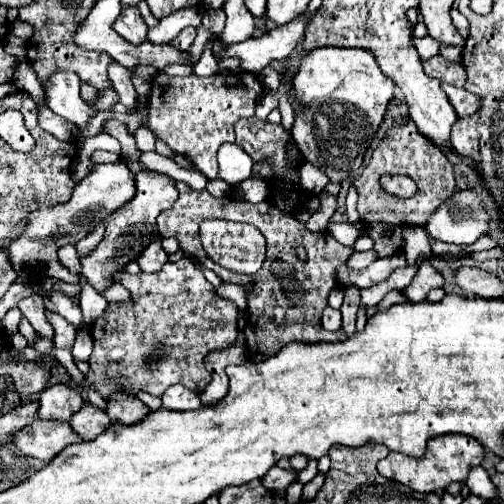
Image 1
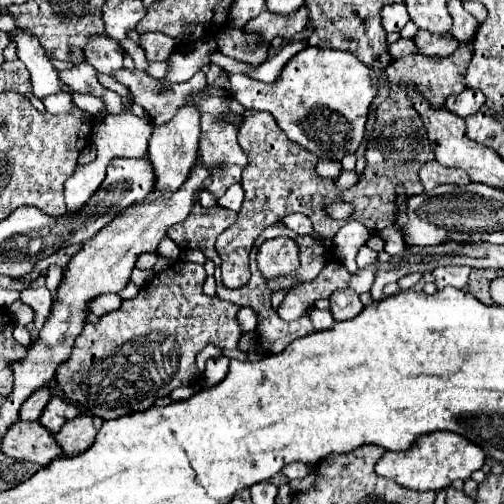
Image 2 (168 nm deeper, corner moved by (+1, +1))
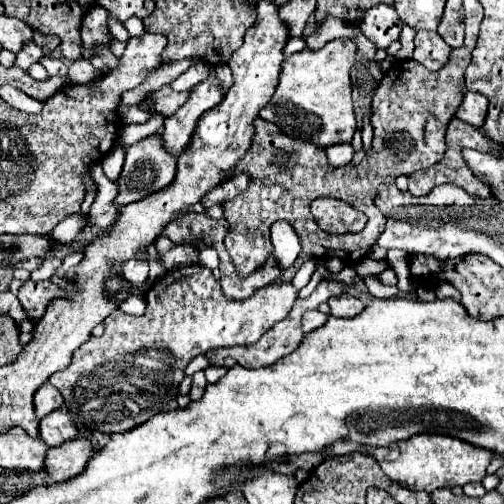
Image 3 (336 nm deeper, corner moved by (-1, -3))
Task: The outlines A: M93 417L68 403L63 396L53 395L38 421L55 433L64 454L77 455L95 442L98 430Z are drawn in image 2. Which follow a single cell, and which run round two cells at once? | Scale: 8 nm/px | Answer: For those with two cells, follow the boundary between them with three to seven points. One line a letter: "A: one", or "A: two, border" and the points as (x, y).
A: two, border (80, 411), (75, 417), (69, 419), (57, 433)

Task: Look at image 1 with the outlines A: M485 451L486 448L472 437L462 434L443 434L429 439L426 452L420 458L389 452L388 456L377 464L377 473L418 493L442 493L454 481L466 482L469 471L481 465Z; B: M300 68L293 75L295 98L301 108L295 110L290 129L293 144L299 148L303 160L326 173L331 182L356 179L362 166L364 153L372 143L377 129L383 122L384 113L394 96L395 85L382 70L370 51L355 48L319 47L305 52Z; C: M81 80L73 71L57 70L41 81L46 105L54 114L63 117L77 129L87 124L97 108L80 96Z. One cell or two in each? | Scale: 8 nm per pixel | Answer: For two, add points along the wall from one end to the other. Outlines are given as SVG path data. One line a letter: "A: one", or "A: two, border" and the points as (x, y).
A: one
B: one
C: one

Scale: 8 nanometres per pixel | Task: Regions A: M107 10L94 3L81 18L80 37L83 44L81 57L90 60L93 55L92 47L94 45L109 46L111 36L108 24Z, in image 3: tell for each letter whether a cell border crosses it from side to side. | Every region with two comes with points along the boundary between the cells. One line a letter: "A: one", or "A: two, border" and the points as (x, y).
A: one

